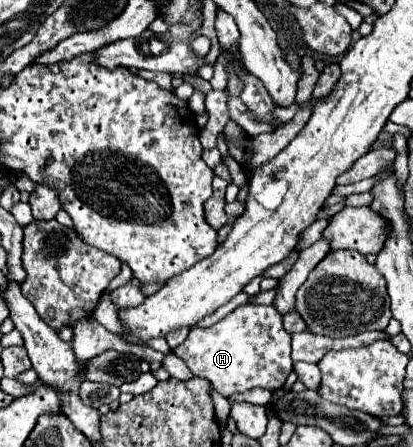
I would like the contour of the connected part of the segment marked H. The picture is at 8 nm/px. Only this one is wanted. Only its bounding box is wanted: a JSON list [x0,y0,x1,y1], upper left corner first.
[173,305,293,397]

